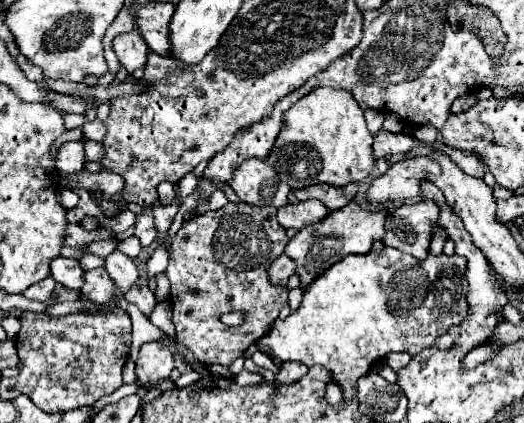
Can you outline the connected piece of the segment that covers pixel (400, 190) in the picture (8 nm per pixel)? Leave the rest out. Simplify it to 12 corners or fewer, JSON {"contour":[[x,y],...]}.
{"contour":[[431,157],[389,165],[369,187],[371,203],[419,197],[421,183],[439,175]]}

